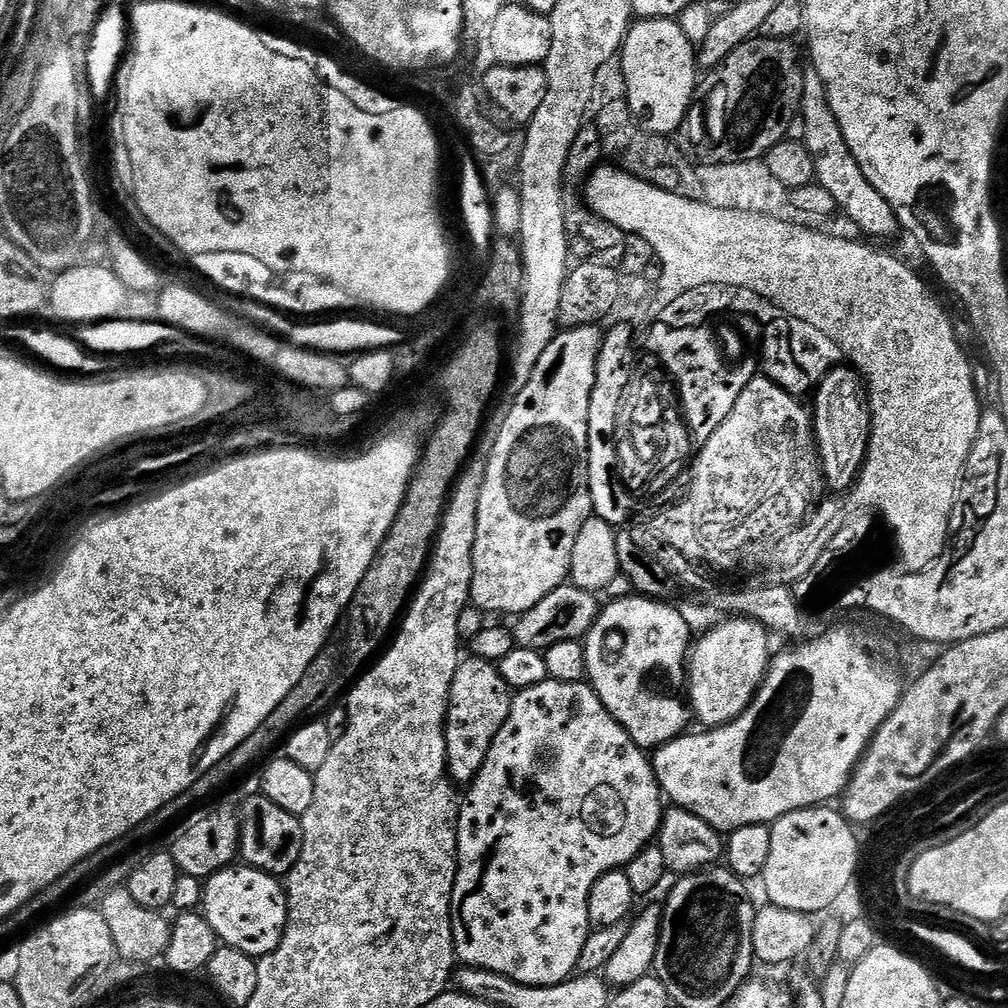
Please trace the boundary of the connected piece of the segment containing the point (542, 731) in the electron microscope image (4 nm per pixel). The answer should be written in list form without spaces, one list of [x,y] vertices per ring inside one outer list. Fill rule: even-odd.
[[[549,678],[538,686],[519,689],[513,695],[510,714],[502,730],[498,730],[467,792],[468,797],[465,800],[463,797],[456,818],[456,881],[452,891],[452,937],[457,961],[469,968],[497,972],[526,986],[554,986],[567,980],[579,969],[582,946],[586,946],[590,931],[588,899],[594,882],[604,872],[623,869],[641,849],[647,848],[657,839],[666,804],[662,799],[651,759],[646,755],[645,749],[636,745],[630,734],[606,710],[606,706],[591,686],[584,682]]]

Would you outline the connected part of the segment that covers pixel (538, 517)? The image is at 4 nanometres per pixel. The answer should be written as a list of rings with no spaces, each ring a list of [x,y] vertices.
[[[585,326],[557,331],[553,340],[542,351],[537,365],[526,382],[516,393],[516,401],[508,408],[500,429],[496,432],[496,441],[488,452],[488,465],[482,468],[483,480],[481,482],[480,497],[477,504],[476,537],[472,551],[472,595],[471,603],[485,613],[504,611],[509,618],[515,618],[521,612],[530,610],[550,594],[559,584],[569,579],[570,554],[574,550],[574,538],[578,538],[578,530],[587,520],[593,519],[592,495],[588,489],[586,475],[586,449],[588,447],[588,401],[591,399],[592,390],[596,384],[596,361],[601,355],[599,327]]]

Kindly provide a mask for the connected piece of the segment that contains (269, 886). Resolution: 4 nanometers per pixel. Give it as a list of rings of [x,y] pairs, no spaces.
[[[236,867],[222,868],[208,877],[203,885],[202,915],[216,931],[217,941],[259,958],[270,954],[282,942],[288,924],[288,893],[277,877],[256,868]]]

